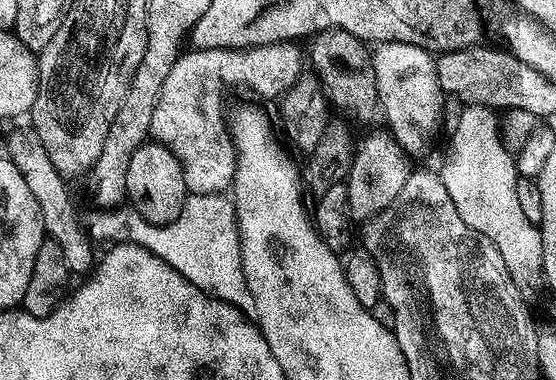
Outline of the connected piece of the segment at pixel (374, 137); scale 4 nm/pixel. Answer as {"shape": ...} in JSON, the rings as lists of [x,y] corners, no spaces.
{"shape":[[[387,130],[372,131],[364,140],[360,147],[355,148],[352,164],[348,170],[348,213],[356,221],[367,221],[374,218],[382,209],[402,193],[402,185],[414,170],[414,163],[410,156],[402,149],[394,136]]]}

